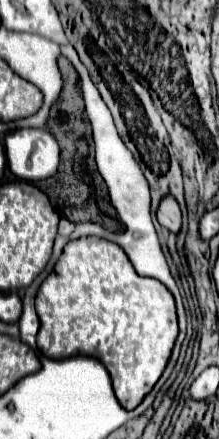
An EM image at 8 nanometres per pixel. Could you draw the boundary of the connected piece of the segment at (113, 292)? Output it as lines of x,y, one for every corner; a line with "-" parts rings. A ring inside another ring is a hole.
81,236
79,240
67,242
61,258
53,272
43,280
35,310
41,322
37,332
37,348
47,358
69,358
69,356
91,356
97,358
113,380
113,390
119,404
125,410
133,410
147,392
155,386
163,374
177,338
177,314
171,292
155,278
141,278
127,254
115,242
96,236

